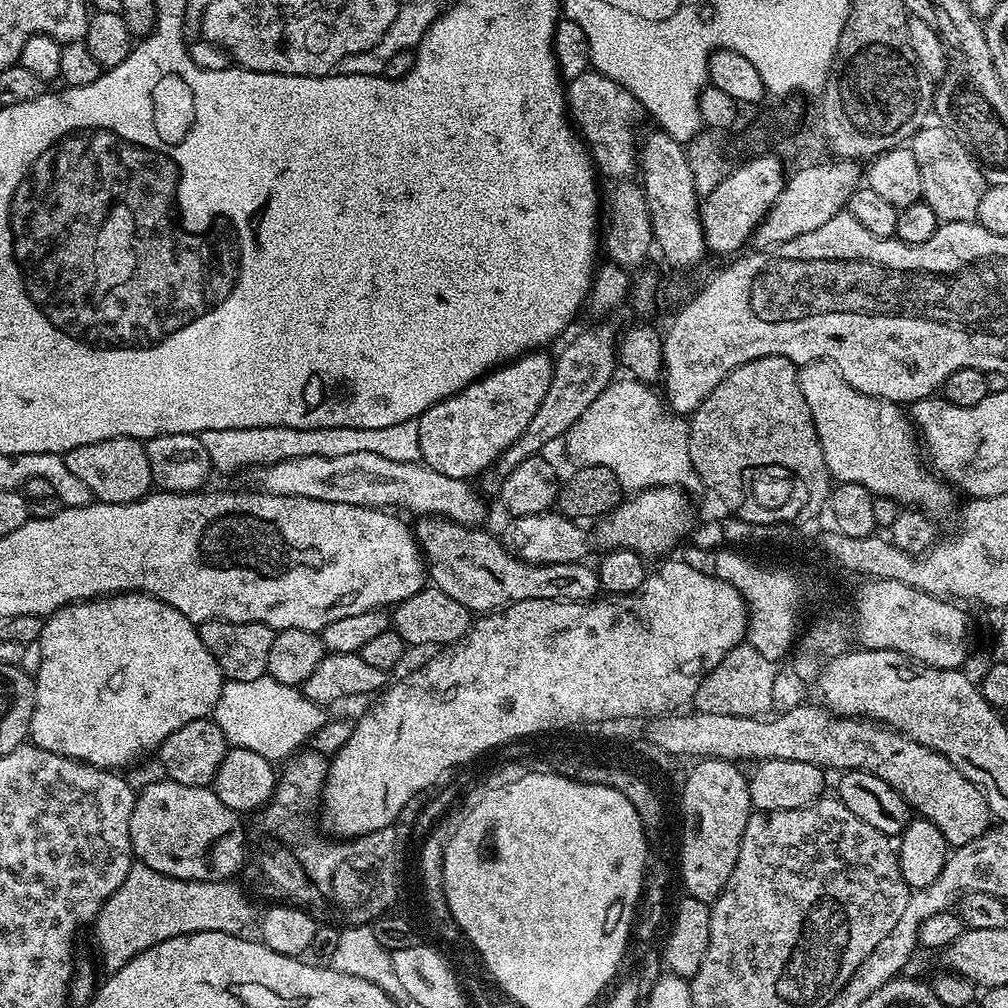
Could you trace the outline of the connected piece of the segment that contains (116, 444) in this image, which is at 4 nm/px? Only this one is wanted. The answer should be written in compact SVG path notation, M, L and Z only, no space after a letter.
M129 436L90 442L86 446L78 446L63 453L63 457L70 474L82 478L82 482L90 486L93 497L101 504L129 504L153 491L150 458L146 454L144 444L130 439Z

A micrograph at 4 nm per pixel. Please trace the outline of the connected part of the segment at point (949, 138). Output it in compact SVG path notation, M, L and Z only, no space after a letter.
M943 126L935 127L919 128L910 141L918 170L922 174L922 199L943 223L971 224L978 214L978 202L981 201L986 187L984 171L980 169L980 164L970 154L970 150L962 146L962 142L952 131Z

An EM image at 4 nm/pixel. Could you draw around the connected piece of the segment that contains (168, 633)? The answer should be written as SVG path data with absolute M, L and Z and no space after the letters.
M118 592L114 596L102 596L94 600L81 600L78 604L67 604L65 608L59 608L44 620L44 629L38 643L42 650L42 662L40 669L34 674L36 705L28 727L31 743L54 754L72 756L75 760L81 760L83 764L93 764L95 768L124 770L122 768L134 763L139 756L144 756L147 752L155 753L161 742L170 738L174 730L186 726L186 722L211 717L225 684L218 662L214 662L210 650L202 646L199 627L187 620L178 610L174 610L174 606L144 592Z

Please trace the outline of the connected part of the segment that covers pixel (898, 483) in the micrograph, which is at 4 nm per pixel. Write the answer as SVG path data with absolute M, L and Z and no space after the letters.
M815 360L805 364L799 369L799 373L800 389L806 398L806 406L810 406L824 461L833 481L860 483L866 490L872 492L873 496L894 498L902 506L919 508L921 512L929 514L944 512L951 506L953 489L926 463L921 445L918 443L917 429L909 413L901 405L854 390L854 386L850 386L840 377L831 360Z

